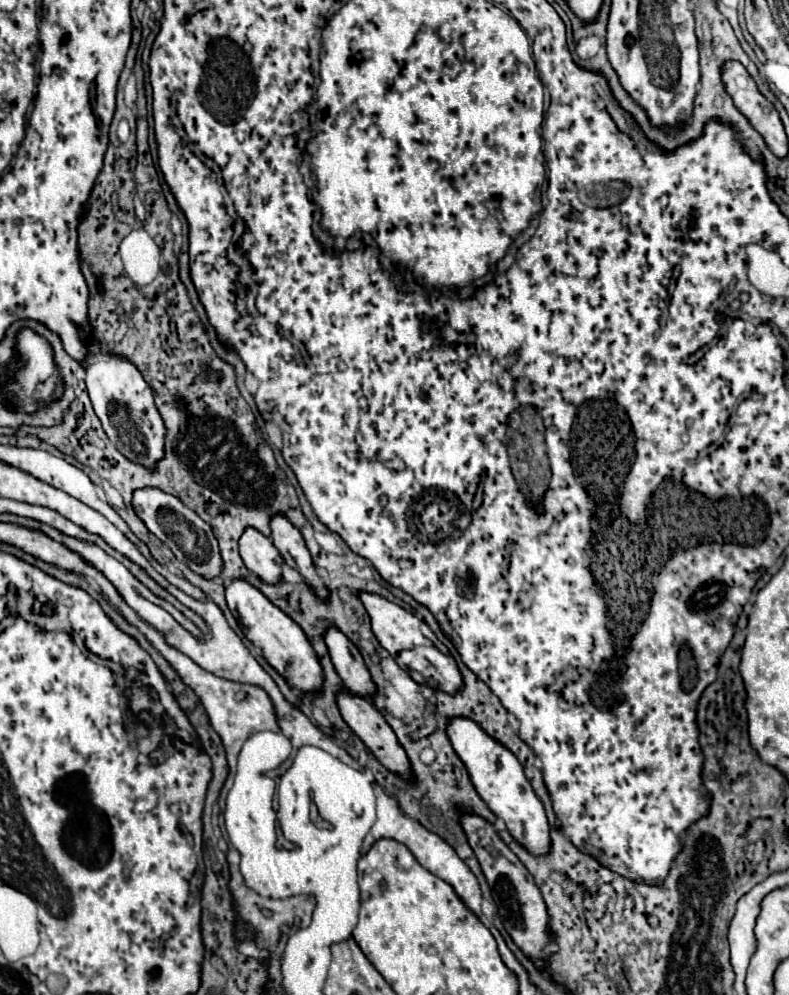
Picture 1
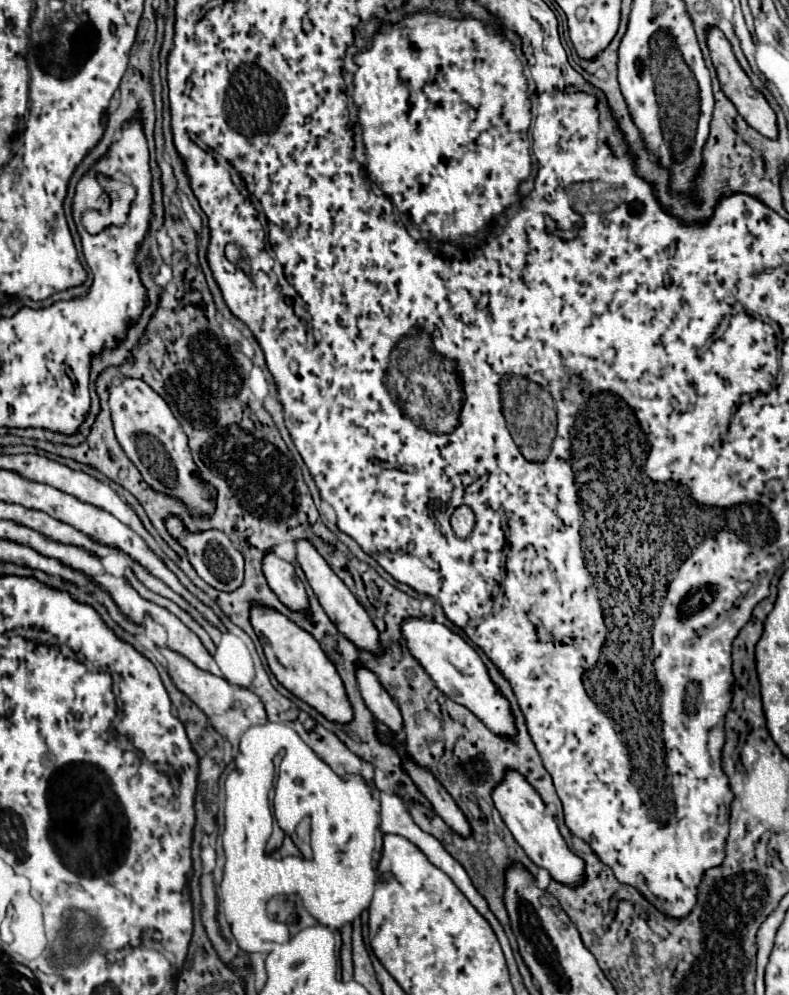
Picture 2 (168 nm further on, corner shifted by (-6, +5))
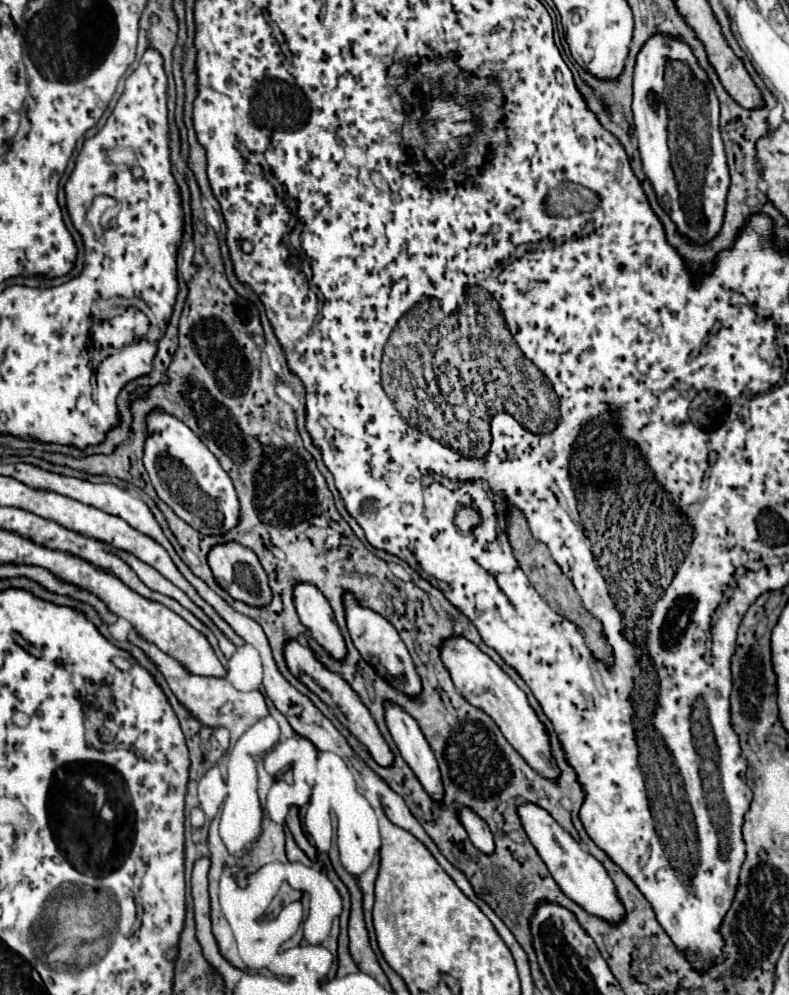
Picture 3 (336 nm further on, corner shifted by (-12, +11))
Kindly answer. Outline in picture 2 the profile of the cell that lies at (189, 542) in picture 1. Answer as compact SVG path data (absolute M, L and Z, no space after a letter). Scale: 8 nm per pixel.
M174 514L166 516L164 524L166 524L168 532L178 540L178 544L186 550L190 564L194 566L194 570L198 572L198 576L202 580L206 580L216 590L224 590L224 592L232 592L232 590L236 590L242 584L242 578L244 578L244 558L236 550L236 546L228 540L226 534L222 534L220 530L190 532L186 528L186 524L182 522L182 518L178 518Z

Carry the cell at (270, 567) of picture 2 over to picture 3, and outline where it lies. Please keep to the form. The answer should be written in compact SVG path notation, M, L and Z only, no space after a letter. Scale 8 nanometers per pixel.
M296 584L294 586L294 604L302 624L310 630L314 640L334 658L344 660L346 644L340 634L340 628L334 620L332 608L324 594L312 584Z

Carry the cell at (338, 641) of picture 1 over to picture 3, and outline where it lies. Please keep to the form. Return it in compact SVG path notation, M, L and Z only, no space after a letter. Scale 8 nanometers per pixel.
M386 704L386 724L400 750L400 756L412 768L424 790L432 796L432 800L442 802L444 786L440 768L416 720L404 710L400 710L396 704Z

